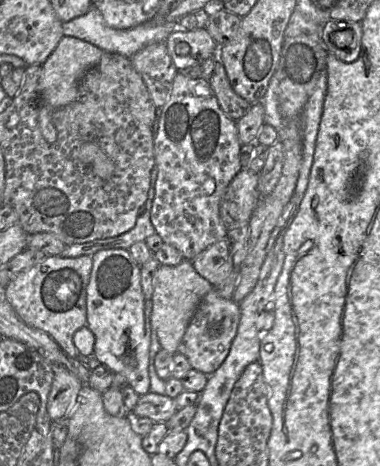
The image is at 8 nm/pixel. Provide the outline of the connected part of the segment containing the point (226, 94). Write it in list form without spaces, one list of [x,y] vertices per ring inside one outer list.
[[[221,63],[215,64],[208,82],[218,101],[220,109],[229,119],[237,121],[250,109],[251,105],[232,89]]]

